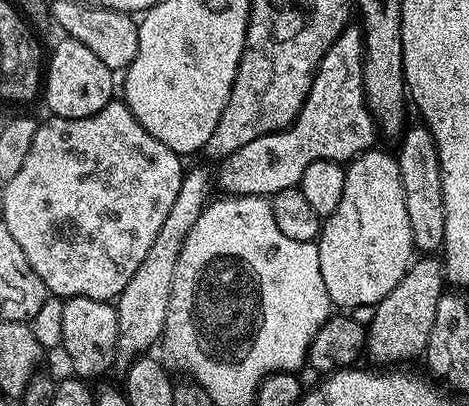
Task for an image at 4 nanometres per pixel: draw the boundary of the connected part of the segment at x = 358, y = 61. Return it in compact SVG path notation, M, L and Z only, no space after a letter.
M349 24L348 28L334 39L332 46L324 52L320 66L312 80L306 101L298 111L298 115L284 129L276 133L262 135L254 144L234 151L228 160L219 162L221 173L218 173L218 185L224 188L225 194L233 197L266 197L273 193L295 189L300 184L306 167L315 161L339 161L347 163L353 157L373 148L377 144L378 126L375 117L368 110L368 100L364 97L364 34L361 26Z

